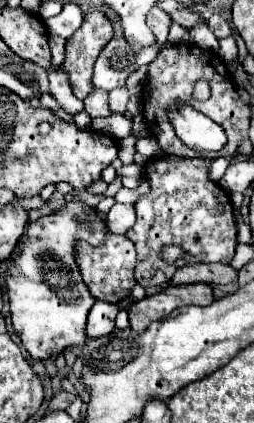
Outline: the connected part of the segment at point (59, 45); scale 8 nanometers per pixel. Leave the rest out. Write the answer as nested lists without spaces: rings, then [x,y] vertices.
[[[57,35],[50,36],[49,46],[53,54],[51,67],[58,67],[65,59],[66,40]]]

